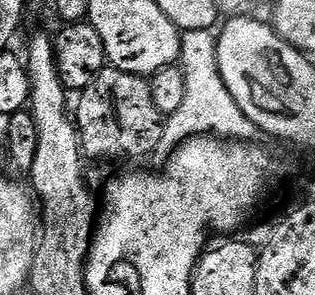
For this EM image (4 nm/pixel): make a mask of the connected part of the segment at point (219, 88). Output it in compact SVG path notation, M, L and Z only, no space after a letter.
M193 29L182 32L182 37L179 63L185 73L185 98L182 99L177 113L166 116L162 150L170 153L194 135L210 135L228 141L254 140L251 138L257 135L257 129L253 121L249 121L249 117L241 113L237 101L233 101L233 93L229 93L229 89L225 89L225 81L221 81L216 32Z

